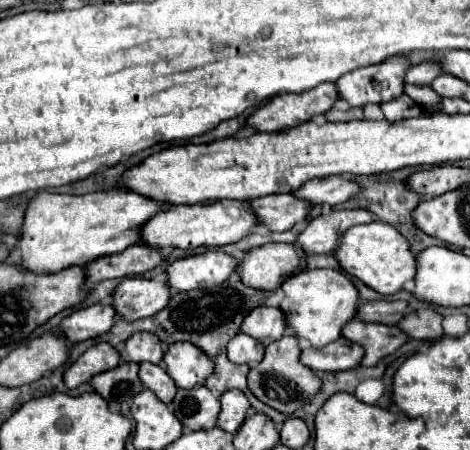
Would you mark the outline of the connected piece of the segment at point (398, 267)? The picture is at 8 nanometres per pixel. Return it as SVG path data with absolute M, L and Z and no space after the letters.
M372 221L366 225L354 225L344 233L342 243L334 251L342 269L358 277L364 285L378 291L380 295L394 295L406 283L414 281L416 275L416 257L410 251L408 239L392 225L384 221Z

